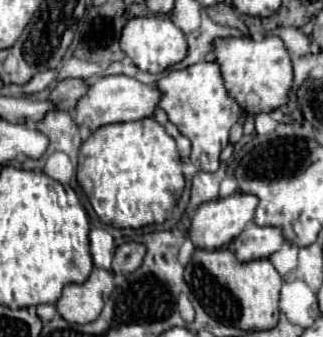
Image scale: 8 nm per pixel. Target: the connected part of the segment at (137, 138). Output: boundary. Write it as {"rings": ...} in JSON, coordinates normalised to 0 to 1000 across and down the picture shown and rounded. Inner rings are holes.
{"rings":[[[471,347],[303,377],[248,436],[241,543],[328,668],[427,680],[464,662],[508,662],[570,567],[545,418]]]}

